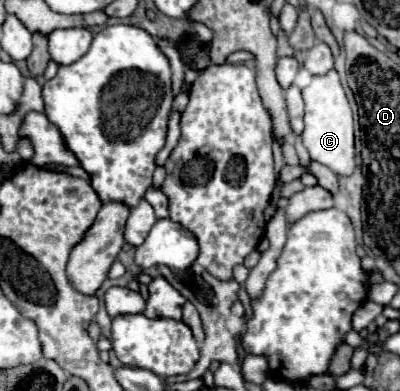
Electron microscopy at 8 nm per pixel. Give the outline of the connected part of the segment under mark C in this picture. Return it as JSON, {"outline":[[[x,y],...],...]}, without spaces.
{"outline":[[[329,70],[325,76],[313,76],[311,84],[303,88],[303,100],[305,100],[305,130],[301,136],[311,158],[335,170],[335,174],[339,176],[351,176],[357,166],[355,136],[353,136],[355,128],[351,106],[341,86],[339,74],[335,70]]]}

